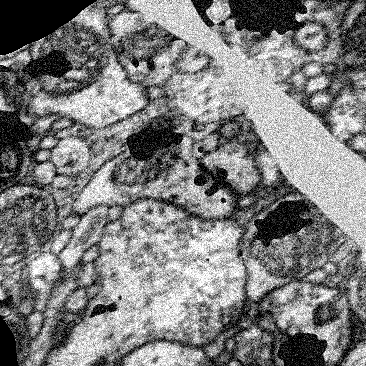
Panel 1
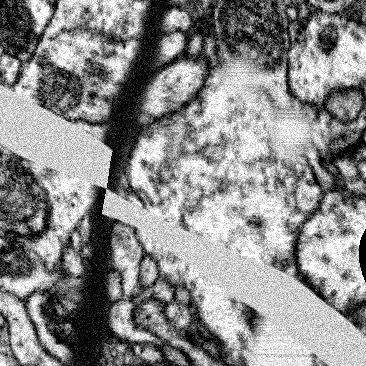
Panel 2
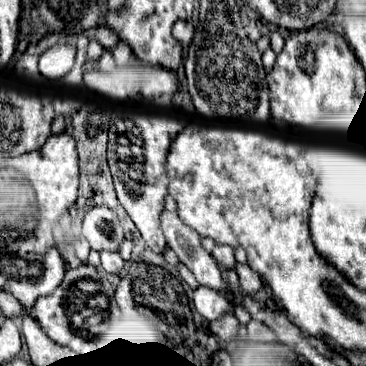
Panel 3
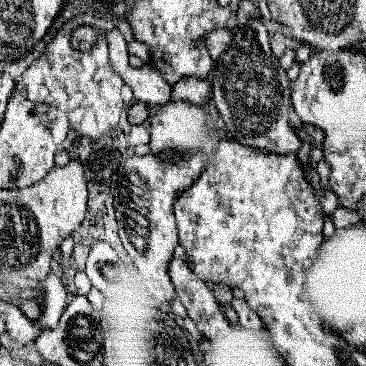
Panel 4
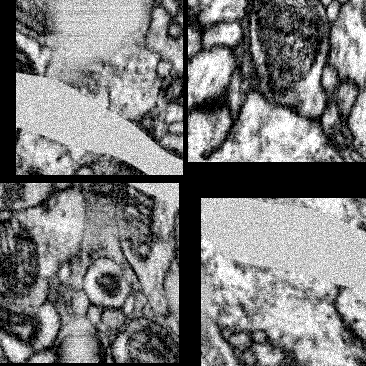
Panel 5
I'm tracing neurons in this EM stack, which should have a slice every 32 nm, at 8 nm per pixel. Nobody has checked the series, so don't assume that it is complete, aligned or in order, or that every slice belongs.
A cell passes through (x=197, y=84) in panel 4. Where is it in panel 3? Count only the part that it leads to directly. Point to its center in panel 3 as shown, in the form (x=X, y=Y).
(x=153, y=83)

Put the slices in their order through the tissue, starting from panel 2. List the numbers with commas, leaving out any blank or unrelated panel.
2, 1, 3, 5, 4

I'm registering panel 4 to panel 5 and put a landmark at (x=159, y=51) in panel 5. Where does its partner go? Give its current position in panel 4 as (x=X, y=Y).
(x=120, y=77)

